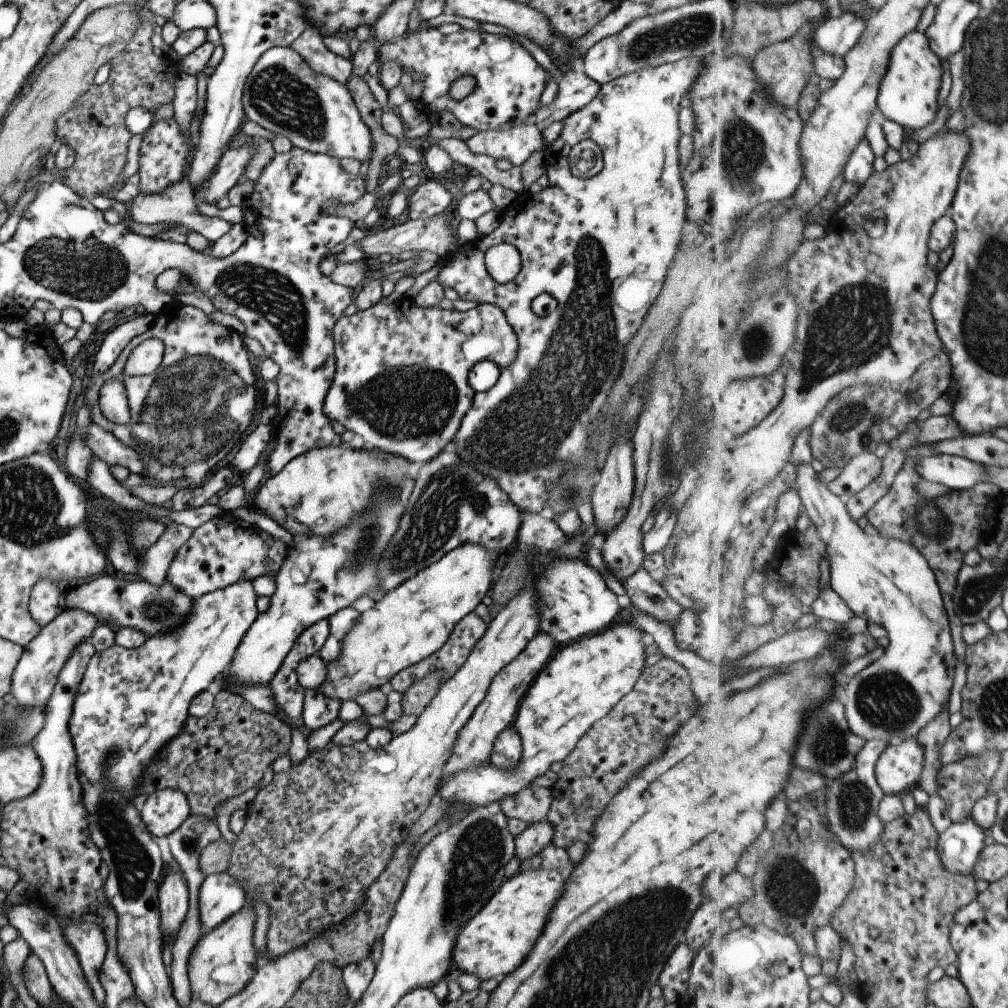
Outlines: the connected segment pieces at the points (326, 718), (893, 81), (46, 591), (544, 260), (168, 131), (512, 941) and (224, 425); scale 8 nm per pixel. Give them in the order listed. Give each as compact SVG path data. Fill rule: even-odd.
M305 689L302 720L310 732L328 726L338 718L342 703L322 696L319 690Z
M911 32L893 52L893 59L882 82L879 108L890 120L902 124L908 132L928 128L937 119L940 108L940 88L944 66L927 33Z
M42 578L30 593L28 612L32 620L41 627L46 626L58 616L63 608L63 592L58 585L48 578Z
M684 58L678 62L668 62L662 66L652 66L652 68L643 68L632 74L625 74L607 82L601 86L598 96L594 98L588 106L573 112L568 118L561 120L562 132L560 136L548 147L546 176L550 184L538 193L523 191L517 197L512 199L512 202L499 211L498 217L500 224L494 232L490 232L488 236L479 237L472 243L467 245L465 249L454 255L451 265L440 270L440 274L436 278L444 288L454 288L460 296L460 300L476 301L478 305L492 304L498 306L502 314L508 319L508 324L517 334L519 344L518 356L514 364L510 364L508 368L501 368L500 376L496 384L486 392L477 392L474 395L474 400L470 410L466 412L454 441L451 447L455 448L458 456L468 462L476 472L482 472L486 476L490 475L492 480L496 481L498 488L502 488L502 492L510 497L510 500L522 511L532 512L532 514L540 514L550 502L548 498L548 488L562 480L562 474L568 468L582 468L582 464L586 464L586 460L592 454L592 446L590 446L590 436L594 436L594 419L597 418L598 426L602 424L602 408L606 404L608 397L611 397L610 390L620 376L622 364L624 364L626 346L630 344L630 340L634 338L636 331L641 327L647 312L654 304L661 288L663 287L666 274L676 248L680 246L682 241L683 225L687 221L686 218L686 191L682 184L682 167L678 160L678 142L683 135L678 126L678 114L680 112L682 98L688 95L688 90L692 88L694 80L698 78L703 66L703 62L696 58ZM500 243L510 243L518 252L521 258L522 270L518 276L507 282L506 284L498 284L486 270L485 253L490 247L499 245ZM540 294L550 294L558 302L558 306L554 312L548 316L537 316L530 308L532 300Z
M174 117L169 120L158 120L151 124L142 138L139 160L138 176L140 176L139 190L142 194L160 194L168 186L176 184L176 180L182 178L184 168L188 166L188 140L180 132L180 126L176 124Z
M553 842L536 856L524 861L517 871L490 897L484 908L472 919L462 924L456 936L452 962L464 974L474 974L479 980L510 974L534 948L554 902L564 892L574 864L566 848Z
M168 301L166 306L155 315L154 322L152 323L152 326L150 326L149 330L140 336L136 336L134 340L130 340L130 344L122 350L116 362L114 362L114 364L110 366L106 372L102 372L102 374L98 374L98 376L94 376L94 378L90 377L90 380L87 382L87 390L84 396L84 406L88 406L88 408L90 408L90 418L94 423L100 426L100 428L112 432L112 434L114 434L114 436L120 440L122 444L141 454L142 462L146 462L146 474L142 474L142 476L147 482L158 485L170 485L172 480L185 479L194 482L194 486L200 486L203 481L208 478L208 475L210 475L221 464L229 460L229 456L234 451L234 446L236 446L236 443L240 440L242 434L252 422L254 414L256 414L256 406L259 398L261 402L263 402L262 393L257 392L255 388L257 382L258 378L254 375L252 366L250 365L248 350L244 347L244 344L242 344L241 333L224 326L220 326L220 324L214 324L212 320L208 320L207 317L203 317L200 311L183 307L180 302ZM149 338L159 338L163 342L164 350L162 364L158 366L158 370L156 370L156 372L153 372L150 375L126 376L123 370L130 353L134 350L134 348L136 348L137 344L140 344L143 340L148 340ZM112 378L122 380L122 384L126 388L127 400L130 409L130 422L128 422L128 424L114 424L114 422L110 422L110 420L104 418L102 411L98 410L98 396L100 396L100 388L102 388L102 384L104 384L104 382L108 382L108 380L112 380Z

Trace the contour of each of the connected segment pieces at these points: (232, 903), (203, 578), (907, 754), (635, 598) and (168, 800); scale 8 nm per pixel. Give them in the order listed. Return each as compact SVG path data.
M227 871L205 876L198 892L198 916L204 932L226 922L245 903L244 890Z
M224 513L194 529L171 562L166 580L182 594L198 599L242 580L252 582L260 576L276 576L286 558L286 547L280 538L232 513Z
M919 739L889 745L877 766L877 775L888 795L908 793L920 785L926 770L926 747Z
M644 567L638 568L632 576L623 581L626 594L630 598L632 606L638 606L638 610L648 612L656 620L668 622L668 626L674 626L683 608L654 580L650 572Z
M166 788L146 798L140 816L151 835L167 837L184 824L190 809L188 798L182 791Z

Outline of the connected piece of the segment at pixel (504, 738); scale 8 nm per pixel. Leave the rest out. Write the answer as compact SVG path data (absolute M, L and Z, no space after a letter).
M514 726L507 728L494 742L490 761L500 770L514 768L522 758L522 738Z

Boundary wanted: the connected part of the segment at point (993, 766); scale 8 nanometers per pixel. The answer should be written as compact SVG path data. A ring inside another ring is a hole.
M986 752L978 758L966 758L951 765L946 765L938 776L940 782L940 795L946 802L949 814L953 822L964 822L966 818L972 818L972 810L976 802L989 794L990 784L997 778L998 771L1002 766L1003 754L1000 752Z

